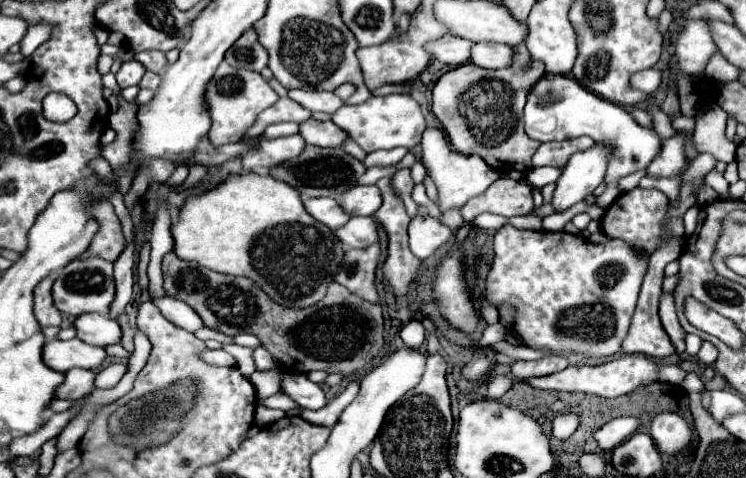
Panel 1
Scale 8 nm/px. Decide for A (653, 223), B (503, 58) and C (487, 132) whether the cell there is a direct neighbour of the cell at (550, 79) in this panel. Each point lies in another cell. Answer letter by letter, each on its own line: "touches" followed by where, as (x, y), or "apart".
A: touches (613, 202)
B: apart
C: touches (523, 113)

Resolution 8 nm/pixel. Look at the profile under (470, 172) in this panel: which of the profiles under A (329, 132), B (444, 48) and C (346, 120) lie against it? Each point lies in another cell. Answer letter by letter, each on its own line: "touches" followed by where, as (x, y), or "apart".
A: apart
B: apart
C: touches (421, 136)

